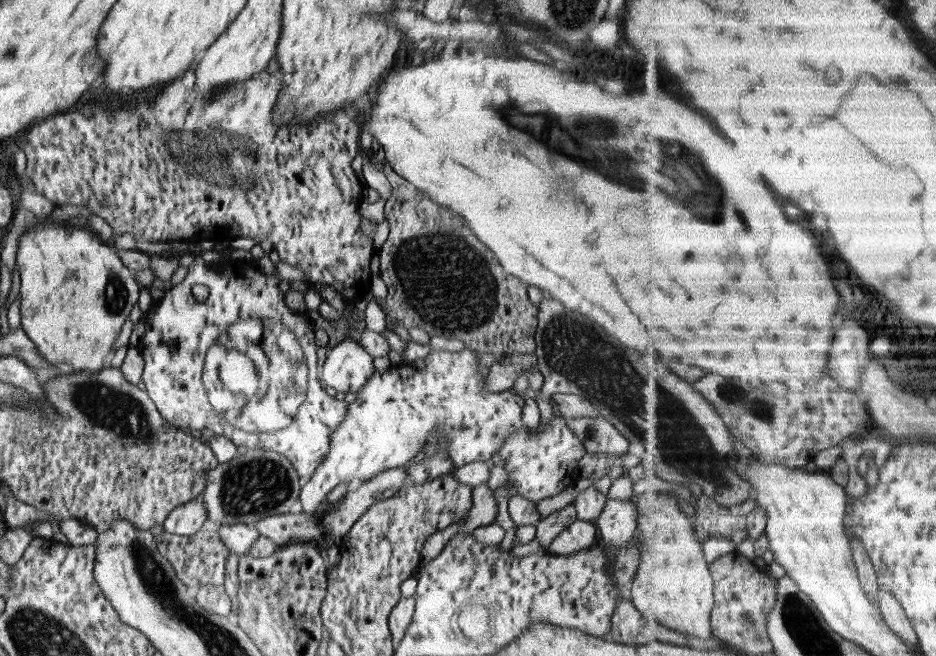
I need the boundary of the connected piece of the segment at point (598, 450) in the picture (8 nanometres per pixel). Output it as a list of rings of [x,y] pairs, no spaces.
[[[580,417],[565,419],[565,422],[570,431],[584,445],[586,453],[594,453],[594,455],[603,453],[605,456],[614,454],[621,461],[626,455],[628,451],[626,438],[606,418]]]

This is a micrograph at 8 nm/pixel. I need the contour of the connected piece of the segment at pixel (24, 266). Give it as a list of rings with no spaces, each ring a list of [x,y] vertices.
[[[44,221],[34,224],[34,226],[26,229],[19,237],[18,249],[16,253],[15,264],[20,272],[22,294],[22,328],[24,332],[30,336],[30,340],[36,344],[38,352],[48,360],[48,366],[60,366],[65,369],[67,374],[75,373],[76,371],[86,371],[90,373],[98,372],[104,368],[104,358],[113,350],[114,341],[118,338],[126,318],[136,304],[138,304],[138,296],[142,285],[136,280],[135,274],[130,272],[130,269],[122,262],[117,250],[111,244],[104,242],[94,230],[76,229],[67,227],[64,221]]]

